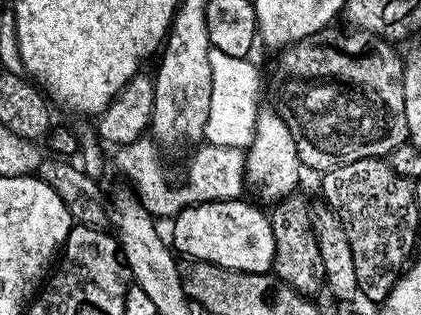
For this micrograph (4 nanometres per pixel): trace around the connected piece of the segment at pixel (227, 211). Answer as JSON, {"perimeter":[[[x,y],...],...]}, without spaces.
{"perimeter":[[[229,198],[227,202],[199,202],[196,206],[184,207],[172,219],[173,249],[187,258],[220,264],[220,268],[267,273],[274,264],[272,224],[261,205],[246,201],[242,198]]]}

